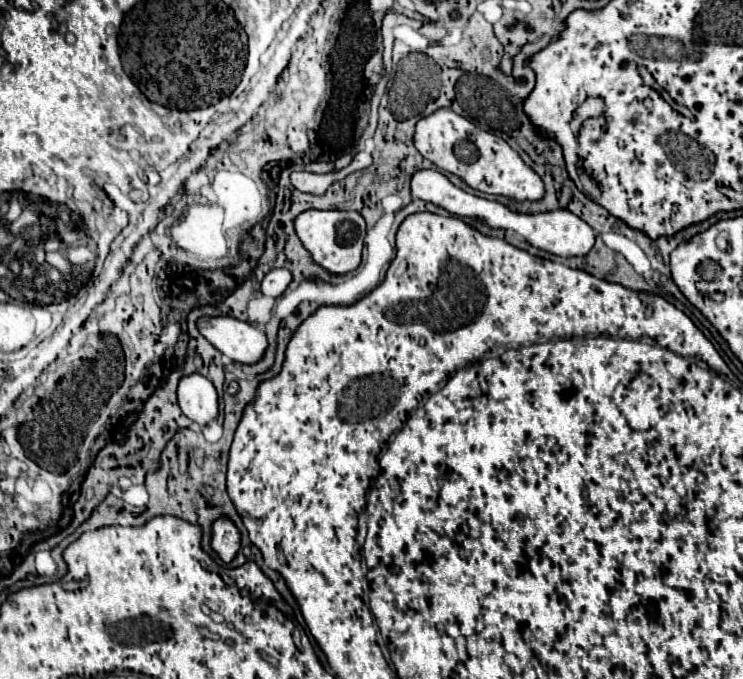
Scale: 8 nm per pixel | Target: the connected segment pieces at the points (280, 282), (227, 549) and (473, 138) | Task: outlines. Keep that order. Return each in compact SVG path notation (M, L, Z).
M271 270L263 282L261 282L261 292L265 296L271 296L271 298L277 298L283 294L283 290L287 288L289 284L289 270Z
M219 516L211 524L211 548L225 564L235 560L237 552L241 550L241 532L231 518Z
M439 108L433 114L421 118L415 126L413 144L423 158L431 160L439 170L459 176L473 190L509 196L517 202L539 200L545 192L541 178L519 158L519 154L503 138L477 128L473 122L455 114L451 108Z

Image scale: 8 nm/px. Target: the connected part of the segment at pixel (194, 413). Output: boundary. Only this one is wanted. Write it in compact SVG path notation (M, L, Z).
M189 374L181 378L177 398L183 414L199 426L205 426L217 418L217 392L205 376Z

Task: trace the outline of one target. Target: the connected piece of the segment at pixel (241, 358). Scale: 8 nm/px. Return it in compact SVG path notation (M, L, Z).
M203 316L199 318L197 328L205 340L233 362L255 364L267 348L263 330L233 316Z

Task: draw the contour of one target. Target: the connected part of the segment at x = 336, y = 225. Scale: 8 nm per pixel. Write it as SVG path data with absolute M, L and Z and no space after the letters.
M305 210L295 218L295 232L313 260L335 274L355 270L361 262L365 242L365 220L353 210Z

